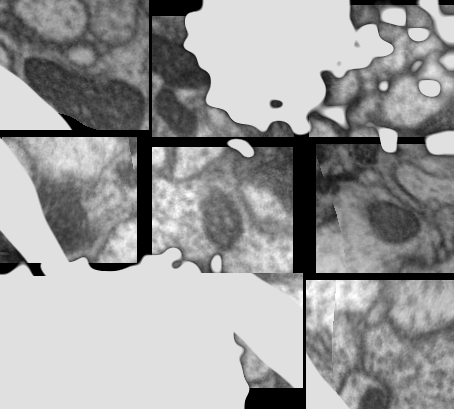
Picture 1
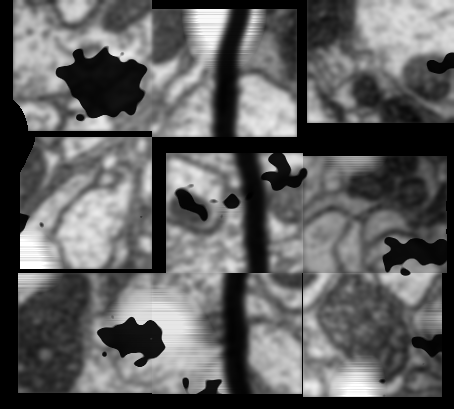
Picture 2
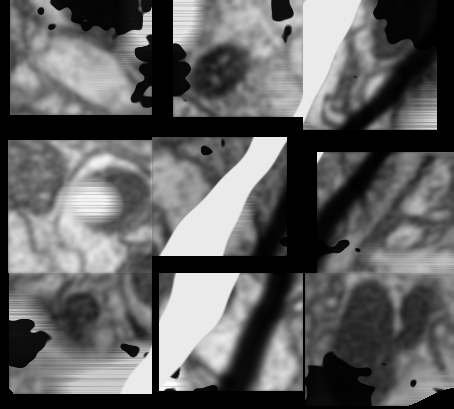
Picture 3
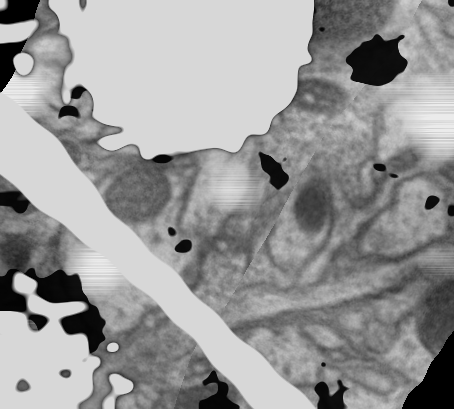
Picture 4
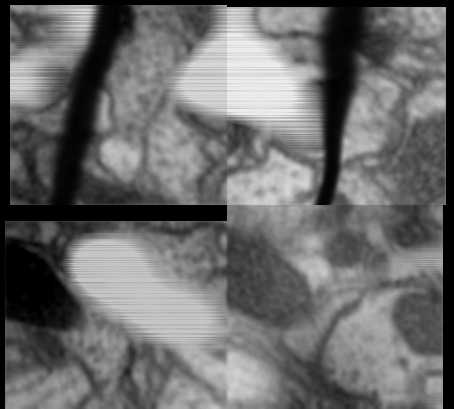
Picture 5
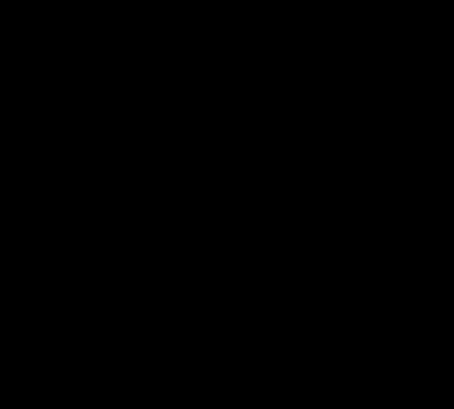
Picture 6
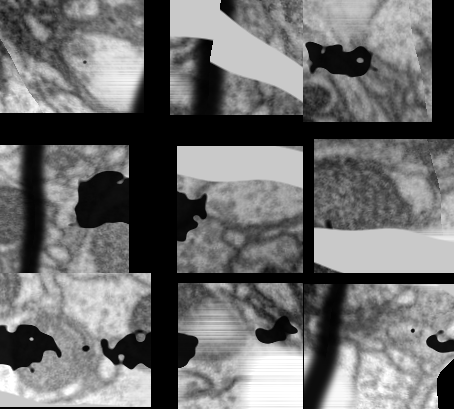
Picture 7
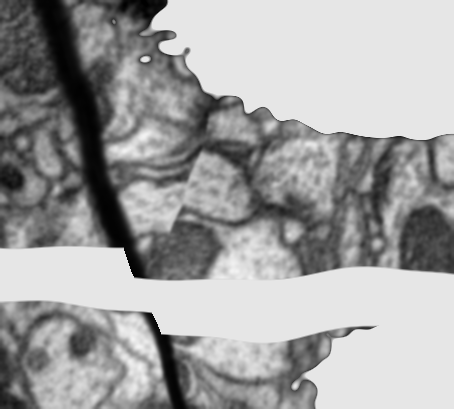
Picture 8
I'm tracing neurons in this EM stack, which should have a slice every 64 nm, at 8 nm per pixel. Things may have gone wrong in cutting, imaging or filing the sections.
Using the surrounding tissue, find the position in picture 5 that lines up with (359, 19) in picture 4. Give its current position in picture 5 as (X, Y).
(204, 20)

